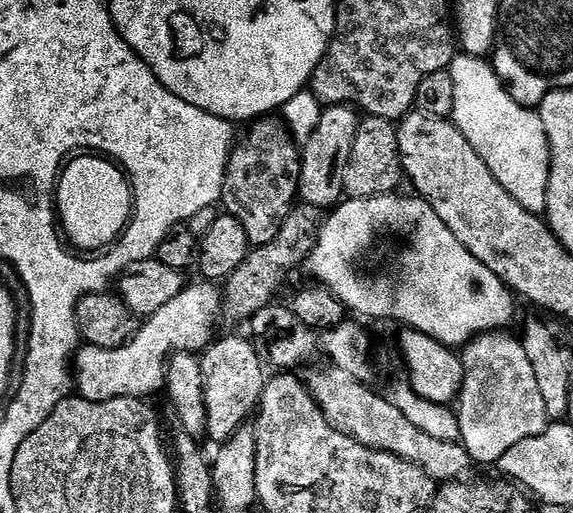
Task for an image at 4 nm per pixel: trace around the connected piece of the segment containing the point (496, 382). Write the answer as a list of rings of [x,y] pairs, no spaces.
[[[494,331],[484,335],[478,335],[464,346],[463,352],[460,354],[463,363],[463,387],[461,388],[461,396],[455,405],[455,415],[459,419],[459,431],[461,432],[459,441],[464,445],[470,462],[481,465],[496,466],[499,459],[503,459],[503,455],[507,455],[507,451],[511,451],[511,447],[515,447],[515,443],[523,443],[523,439],[531,439],[539,435],[544,429],[548,429],[551,422],[547,415],[547,409],[543,407],[543,394],[539,392],[539,386],[535,380],[535,370],[531,367],[531,359],[527,359],[527,351],[523,351],[520,340],[516,336],[512,337],[509,331]]]

